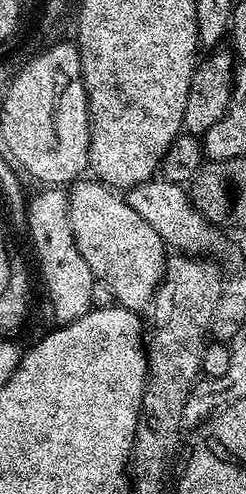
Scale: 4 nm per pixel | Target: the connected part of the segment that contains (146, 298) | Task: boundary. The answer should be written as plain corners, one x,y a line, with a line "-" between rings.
84,178
73,183
67,193
68,217
70,218
70,230
74,234
74,242
82,258
86,258
86,266
90,266
93,277
106,282
106,286
110,286
112,299
119,307
133,310
147,309
152,302
156,287
164,278
166,263
164,239
158,234
158,230
154,230
154,226
150,226
150,222
146,222
146,218
142,218
142,214
130,210
127,199
118,195
109,185
97,182
95,179
92,179
93,181
88,179

